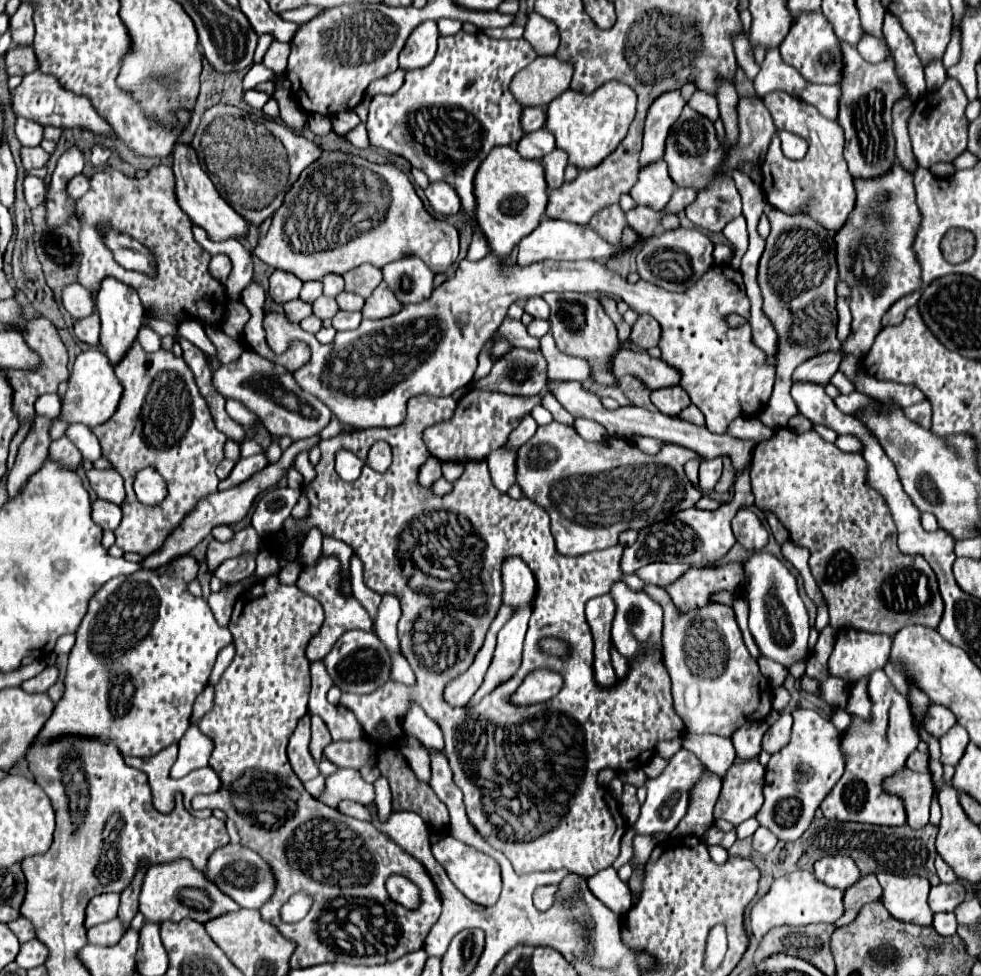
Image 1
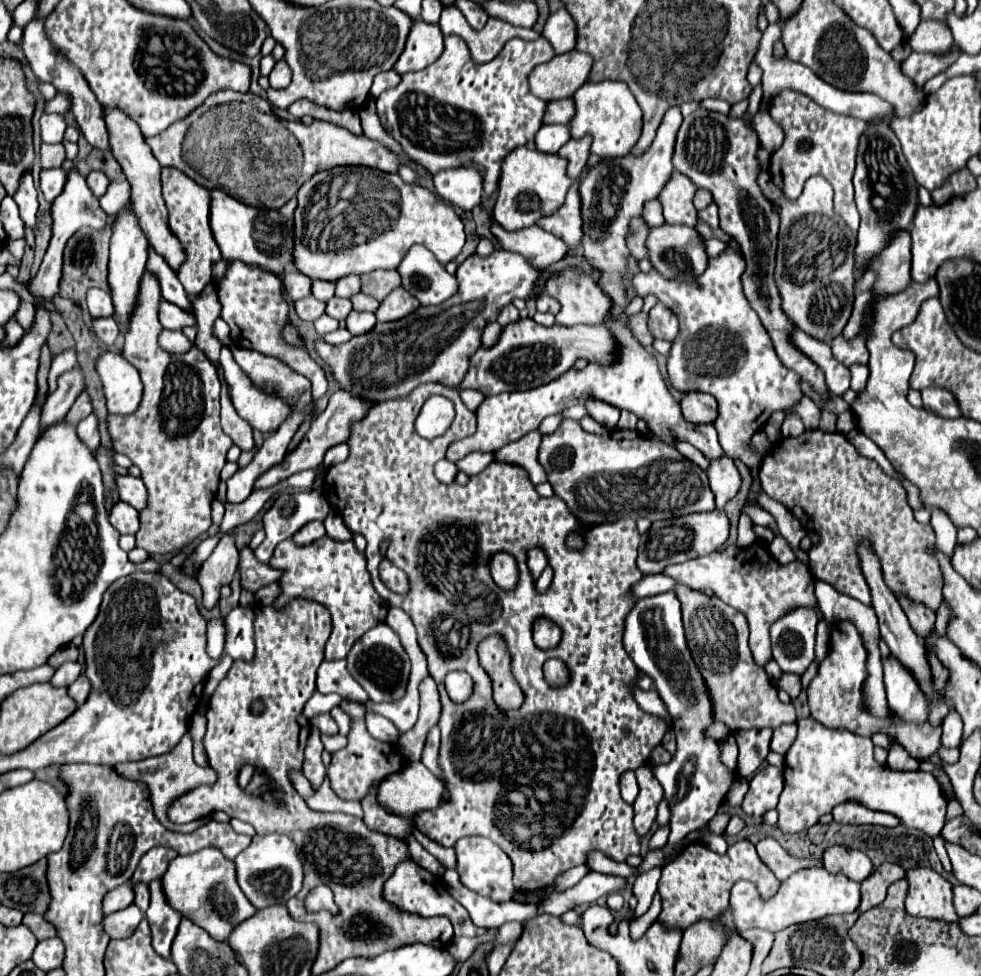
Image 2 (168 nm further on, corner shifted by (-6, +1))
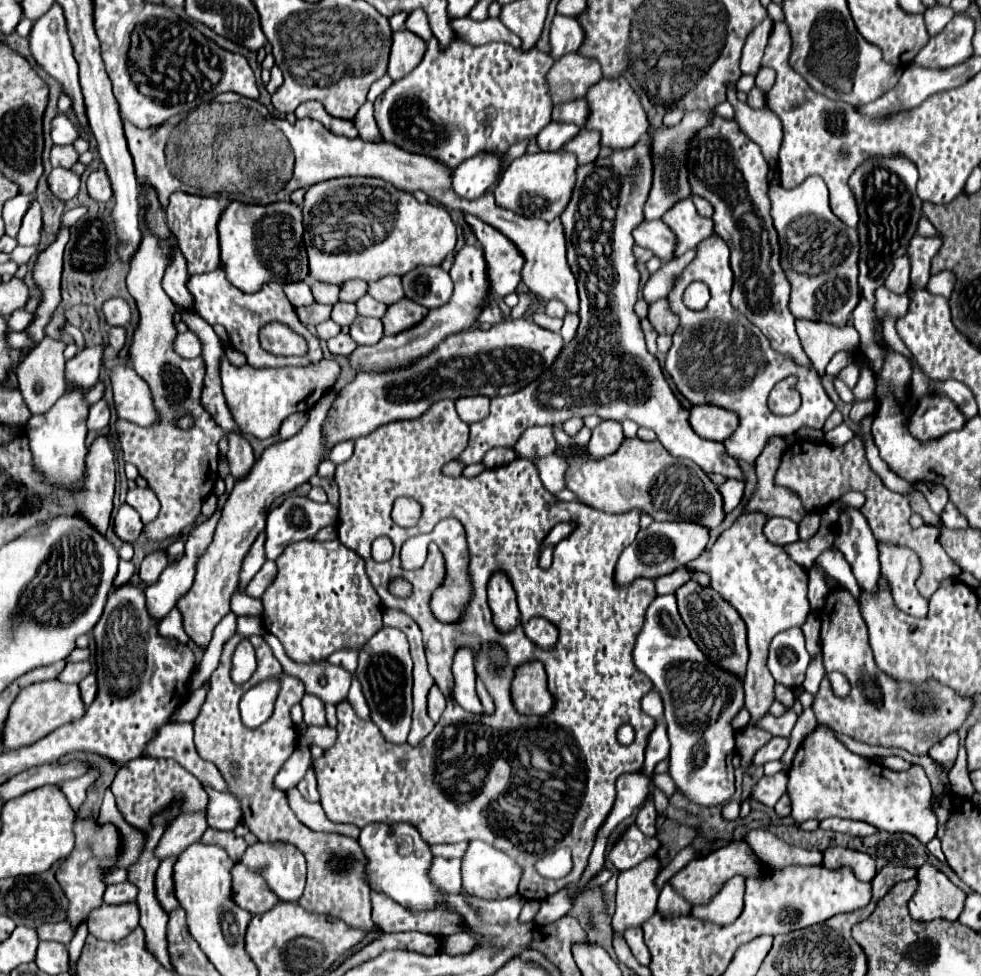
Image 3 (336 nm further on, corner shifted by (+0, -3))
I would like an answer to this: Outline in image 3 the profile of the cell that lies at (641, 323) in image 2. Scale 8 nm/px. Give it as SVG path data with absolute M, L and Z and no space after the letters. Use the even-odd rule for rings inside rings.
M641 318L641 328L643 328L643 332L645 332L647 350L649 350L651 354L655 354L655 352L657 352L657 346L655 346L655 338L657 338L657 332L653 330L653 326L649 324L649 320L647 320L647 318Z

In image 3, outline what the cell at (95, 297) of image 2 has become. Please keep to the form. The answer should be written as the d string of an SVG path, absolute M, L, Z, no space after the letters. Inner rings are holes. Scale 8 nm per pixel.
M121 298L105 300L103 306L101 306L101 314L103 314L103 318L105 318L105 322L109 326L125 326L129 322L129 318L131 318L127 302L121 300Z

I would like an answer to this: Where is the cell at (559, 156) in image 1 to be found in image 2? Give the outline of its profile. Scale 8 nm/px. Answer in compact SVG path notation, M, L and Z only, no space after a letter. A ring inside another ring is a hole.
M583 136L581 140L569 140L561 150L559 156L569 160L567 166L567 174L571 180L577 180L579 174L585 170L587 166L587 158L589 158L589 148L591 148L591 136Z

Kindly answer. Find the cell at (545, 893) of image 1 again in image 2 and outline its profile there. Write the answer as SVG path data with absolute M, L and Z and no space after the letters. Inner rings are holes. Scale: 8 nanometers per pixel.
M457 870L445 872L443 884L445 884L447 892L457 902L463 904L467 912L469 912L471 920L481 928L499 928L507 920L525 922L525 920L533 918L537 912L537 904L533 902L529 902L529 904L514 902L513 900L491 902L489 898L483 898L483 896L471 892L469 888L465 888L459 882Z

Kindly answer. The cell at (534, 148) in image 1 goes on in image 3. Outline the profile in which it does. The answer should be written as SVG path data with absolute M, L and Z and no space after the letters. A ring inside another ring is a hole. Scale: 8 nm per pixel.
M551 122L547 124L539 134L537 134L537 144L541 150L549 150L549 152L557 152L561 150L575 134L579 132L579 126L571 126L571 124L559 124L559 122Z

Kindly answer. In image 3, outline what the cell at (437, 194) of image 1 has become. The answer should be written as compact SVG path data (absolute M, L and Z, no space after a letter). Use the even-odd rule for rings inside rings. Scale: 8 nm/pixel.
M477 156L473 160L465 160L451 172L451 186L459 198L475 200L483 196L497 180L497 172L501 168L503 156Z

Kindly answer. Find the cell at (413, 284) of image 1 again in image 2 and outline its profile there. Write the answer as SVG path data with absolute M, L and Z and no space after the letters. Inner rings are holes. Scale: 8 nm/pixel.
M423 244L409 248L397 272L401 274L403 288L411 292L423 306L441 304L457 292L457 278L451 276Z

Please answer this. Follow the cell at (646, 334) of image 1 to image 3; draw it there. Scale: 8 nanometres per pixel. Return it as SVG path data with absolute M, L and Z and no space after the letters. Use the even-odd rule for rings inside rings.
M665 298L649 306L649 322L659 334L669 334L669 336L677 330L677 324L679 324L677 316L669 310L669 304Z

